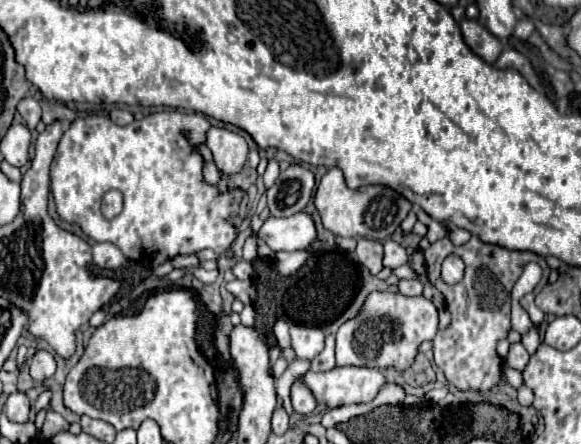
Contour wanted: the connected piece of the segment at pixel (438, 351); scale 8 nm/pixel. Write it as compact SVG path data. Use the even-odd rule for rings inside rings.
M473 236L467 244L455 246L449 238L441 238L435 244L431 244L425 252L427 260L427 276L429 282L441 290L445 296L447 308L451 312L451 324L447 330L437 332L433 344L435 344L435 364L445 374L447 380L459 390L489 390L501 380L501 358L495 352L497 340L505 338L511 324L509 324L509 308L511 308L511 288L517 282L517 278L523 272L523 266L527 262L537 262L543 268L543 278L537 284L537 288L531 294L525 294L521 298L521 306L527 310L529 318L537 326L543 320L543 312L535 306L537 292L547 284L549 266L543 256L533 252L517 252L507 250L503 246L485 244L477 236ZM455 254L465 262L465 274L463 280L455 286L447 286L441 278L441 264L443 260ZM451 290L451 292L447 292Z

